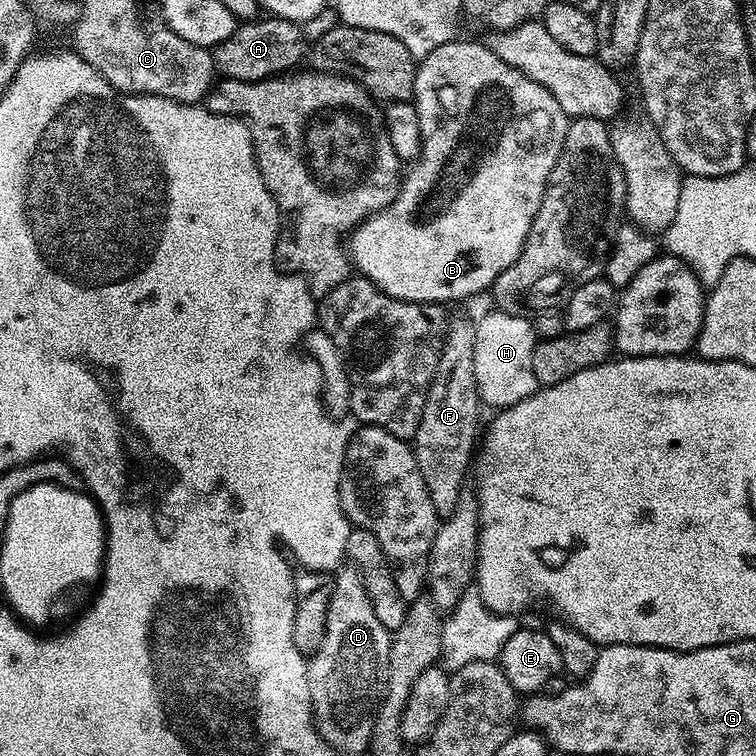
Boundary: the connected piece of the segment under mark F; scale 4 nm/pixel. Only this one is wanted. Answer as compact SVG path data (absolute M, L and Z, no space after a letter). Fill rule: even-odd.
M464 316L447 321L438 370L434 374L434 382L428 391L426 406L414 437L418 470L422 470L422 482L426 482L430 502L434 502L436 515L441 518L451 515L458 503L458 494L462 494L466 487L467 480L464 479L470 476L468 463L471 460L473 463L474 449L481 431L482 401L474 378L475 332L475 323Z

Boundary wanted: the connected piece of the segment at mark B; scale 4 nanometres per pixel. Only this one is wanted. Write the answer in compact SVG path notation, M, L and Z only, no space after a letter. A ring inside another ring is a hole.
M459 40L443 44L419 61L411 103L416 105L416 117L420 127L420 154L409 167L413 168L403 173L396 201L361 222L346 240L351 267L355 271L357 268L360 271L357 273L370 281L379 292L385 292L390 298L404 300L408 304L436 306L432 304L448 304L451 300L468 300L479 292L487 293L498 276L520 257L534 218L542 206L550 174L562 154L566 130L570 123L569 117L565 116L556 99L545 88L510 67L491 47L483 48L482 45L471 44L468 40Z

